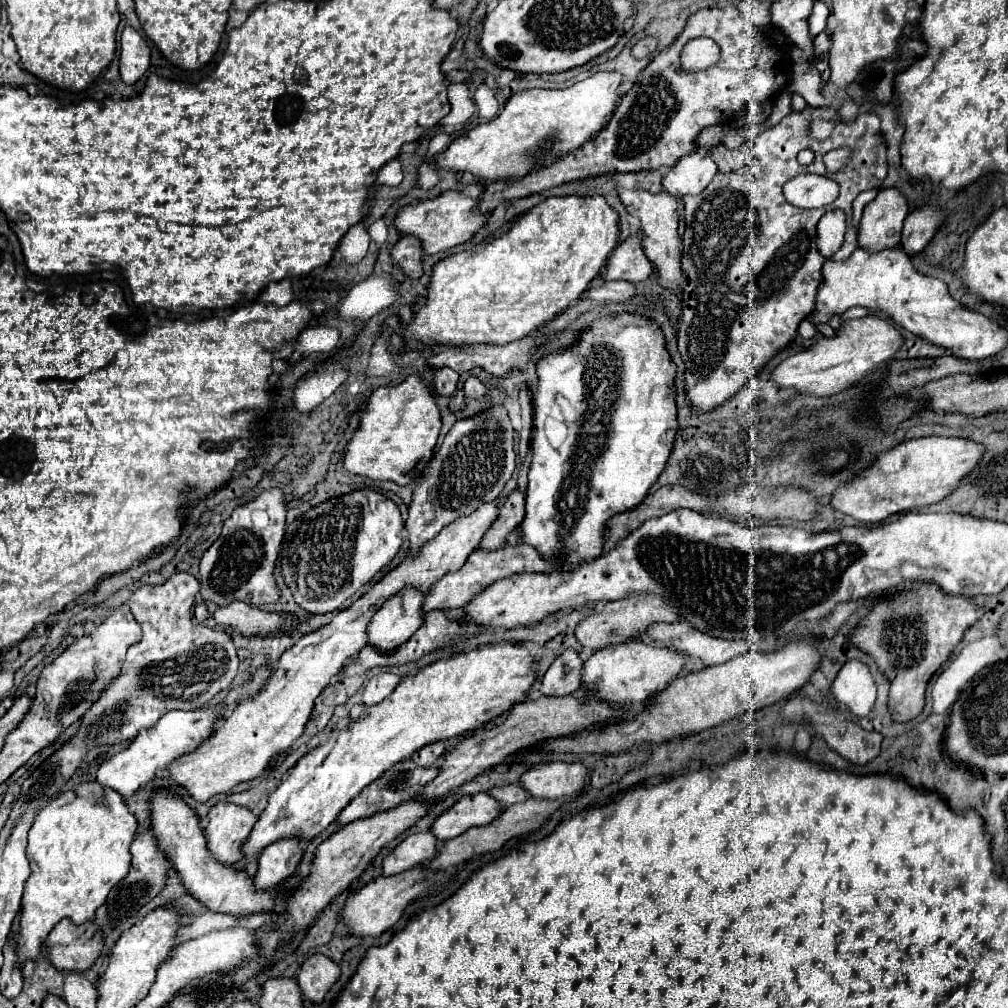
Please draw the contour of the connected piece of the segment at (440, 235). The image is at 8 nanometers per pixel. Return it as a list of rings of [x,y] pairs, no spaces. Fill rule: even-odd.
[[[444,191],[434,199],[418,201],[416,205],[404,205],[398,209],[394,217],[394,227],[402,237],[416,237],[422,243],[424,255],[436,255],[446,249],[452,249],[460,243],[466,243],[474,237],[474,233],[480,231],[480,227],[486,223],[486,217],[474,213],[476,199],[458,195],[456,191]]]

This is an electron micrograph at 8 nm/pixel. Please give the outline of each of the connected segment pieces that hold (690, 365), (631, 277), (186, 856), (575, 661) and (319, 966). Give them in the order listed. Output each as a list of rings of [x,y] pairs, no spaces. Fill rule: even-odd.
[[[807,107],[801,112],[790,112],[788,117],[776,127],[776,131],[764,131],[756,139],[754,147],[754,169],[740,169],[730,173],[716,173],[710,185],[700,195],[684,195],[684,217],[686,217],[686,231],[682,235],[682,315],[678,323],[678,349],[682,355],[682,361],[686,365],[686,395],[690,403],[698,409],[710,411],[718,405],[722,405],[726,399],[730,399],[742,383],[746,383],[750,377],[754,377],[750,355],[734,355],[742,341],[750,341],[750,337],[762,337],[768,339],[772,345],[780,341],[780,349],[784,349],[796,335],[798,325],[804,317],[808,317],[814,311],[816,293],[822,285],[822,267],[826,263],[826,257],[820,255],[816,247],[816,225],[820,217],[828,211],[842,209],[846,213],[848,229],[842,247],[834,253],[834,261],[848,259],[858,249],[858,233],[854,231],[852,223],[852,201],[858,197],[858,193],[878,187],[888,171],[886,163],[886,143],[880,131],[880,119],[876,113],[862,113],[856,117],[854,125],[848,127],[840,123],[836,131],[832,133],[832,139],[826,139],[824,143],[808,143],[806,127],[812,119],[828,119],[834,116],[830,109],[822,107]],[[838,147],[850,147],[852,149],[852,161],[846,169],[840,173],[828,173],[822,165],[822,155],[830,149]],[[802,149],[814,151],[814,161],[810,165],[800,165],[796,161],[796,155]],[[804,173],[816,173],[826,175],[834,179],[840,185],[838,199],[822,209],[804,211],[798,207],[792,207],[782,193],[782,187],[788,179]]]
[[[632,233],[612,251],[604,279],[624,279],[630,283],[638,283],[644,281],[652,271],[654,271],[654,263],[644,255],[642,235]]]
[[[164,787],[154,789],[154,793],[150,797],[150,831],[152,831],[160,851],[164,851],[164,855],[168,855],[166,859],[170,861],[172,869],[180,877],[182,885],[188,889],[188,893],[194,899],[198,899],[210,911],[230,913],[230,915],[272,911],[278,887],[274,887],[274,891],[256,891],[252,887],[250,875],[246,875],[244,871],[226,867],[226,865],[218,863],[216,859],[212,859],[212,855],[208,855],[208,849],[204,847],[204,835],[202,835],[202,827],[200,827],[196,813],[174,791],[168,791]]]
[[[568,649],[556,657],[542,679],[544,695],[570,695],[580,689],[580,673],[582,673],[582,657],[576,649]]]
[[[312,955],[298,969],[296,983],[304,999],[312,1003],[322,1003],[324,995],[338,977],[340,977],[340,967],[336,963],[332,963],[324,955]]]

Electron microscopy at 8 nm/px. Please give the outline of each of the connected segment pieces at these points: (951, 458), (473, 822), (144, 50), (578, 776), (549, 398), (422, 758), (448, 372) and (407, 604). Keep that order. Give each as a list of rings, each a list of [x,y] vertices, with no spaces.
[[[922,437],[906,441],[880,453],[868,471],[860,473],[852,483],[838,487],[830,505],[866,523],[882,521],[914,507],[932,505],[944,499],[944,495],[948,495],[948,491],[952,491],[952,487],[956,487],[972,467],[976,467],[982,453],[984,447],[964,437]]]
[[[486,793],[462,797],[450,809],[446,809],[442,815],[436,817],[436,821],[430,827],[430,833],[438,841],[448,841],[458,837],[462,831],[470,827],[492,823],[502,809],[504,807],[500,807],[500,803],[496,803],[494,799],[488,799]]]
[[[126,25],[120,39],[120,75],[122,81],[134,85],[150,67],[150,49],[142,35]]]
[[[538,763],[520,777],[520,787],[532,799],[564,799],[574,795],[588,775],[580,763]]]
[[[616,313],[606,315],[590,323],[590,327],[580,333],[578,341],[564,349],[542,357],[536,363],[538,387],[534,393],[534,437],[532,437],[532,463],[528,471],[528,491],[526,491],[526,517],[520,525],[522,541],[540,549],[540,555],[580,555],[580,559],[596,559],[600,555],[600,543],[604,537],[604,523],[622,511],[636,507],[648,493],[648,489],[656,483],[660,473],[668,463],[668,455],[672,455],[672,445],[678,431],[678,409],[676,409],[676,365],[670,359],[666,349],[666,339],[656,321],[642,317],[638,313]]]
[[[430,743],[422,749],[418,749],[414,755],[412,755],[412,761],[416,761],[418,765],[424,765],[424,767],[430,767],[432,763],[436,763],[438,755],[442,755],[446,751],[446,745],[444,743]]]
[[[442,367],[436,371],[436,377],[434,377],[434,389],[438,395],[442,397],[452,397],[454,391],[456,391],[456,383],[458,383],[458,373],[454,369],[448,369],[448,367]]]
[[[412,585],[392,595],[372,619],[368,643],[380,651],[392,651],[406,643],[424,623],[424,599],[426,593]]]

